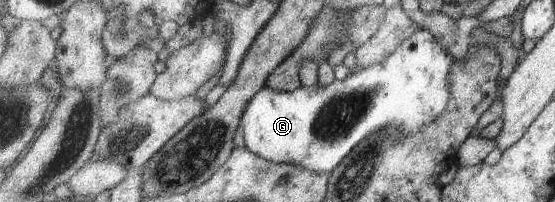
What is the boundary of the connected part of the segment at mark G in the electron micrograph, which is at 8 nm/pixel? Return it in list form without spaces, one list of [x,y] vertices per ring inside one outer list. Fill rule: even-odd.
[[[428,30],[417,31],[396,52],[382,63],[354,71],[344,80],[336,80],[328,87],[320,84],[300,86],[291,92],[274,91],[265,87],[246,107],[242,118],[244,144],[255,154],[274,163],[299,165],[314,173],[332,173],[334,169],[360,145],[368,135],[378,129],[396,125],[404,133],[420,133],[426,125],[432,125],[449,108],[453,94],[450,93],[450,73],[454,57]]]

